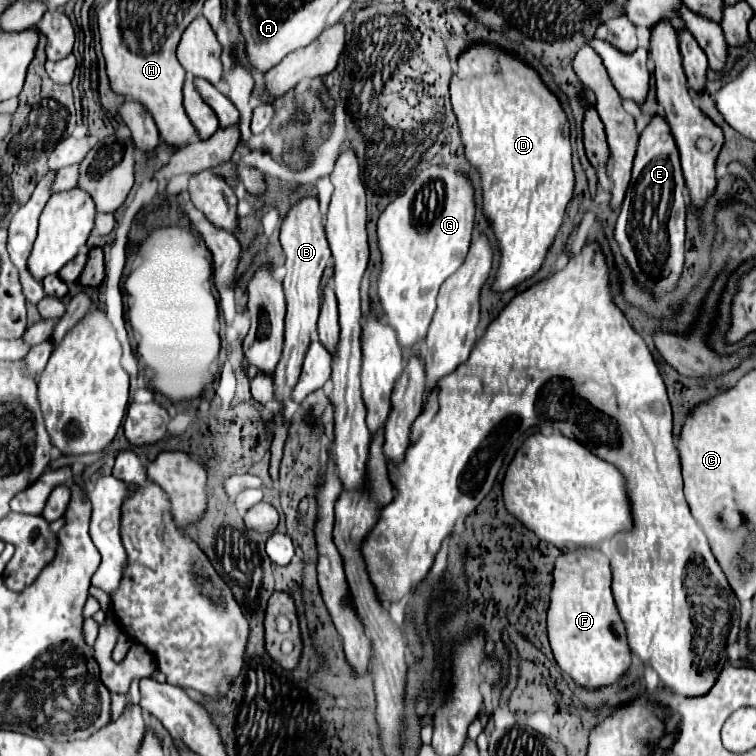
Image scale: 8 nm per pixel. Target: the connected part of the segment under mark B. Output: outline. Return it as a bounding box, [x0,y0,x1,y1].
[275,196,331,406]

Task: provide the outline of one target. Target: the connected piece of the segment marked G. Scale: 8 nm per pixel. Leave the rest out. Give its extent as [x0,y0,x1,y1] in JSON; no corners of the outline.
[377,164,475,348]

